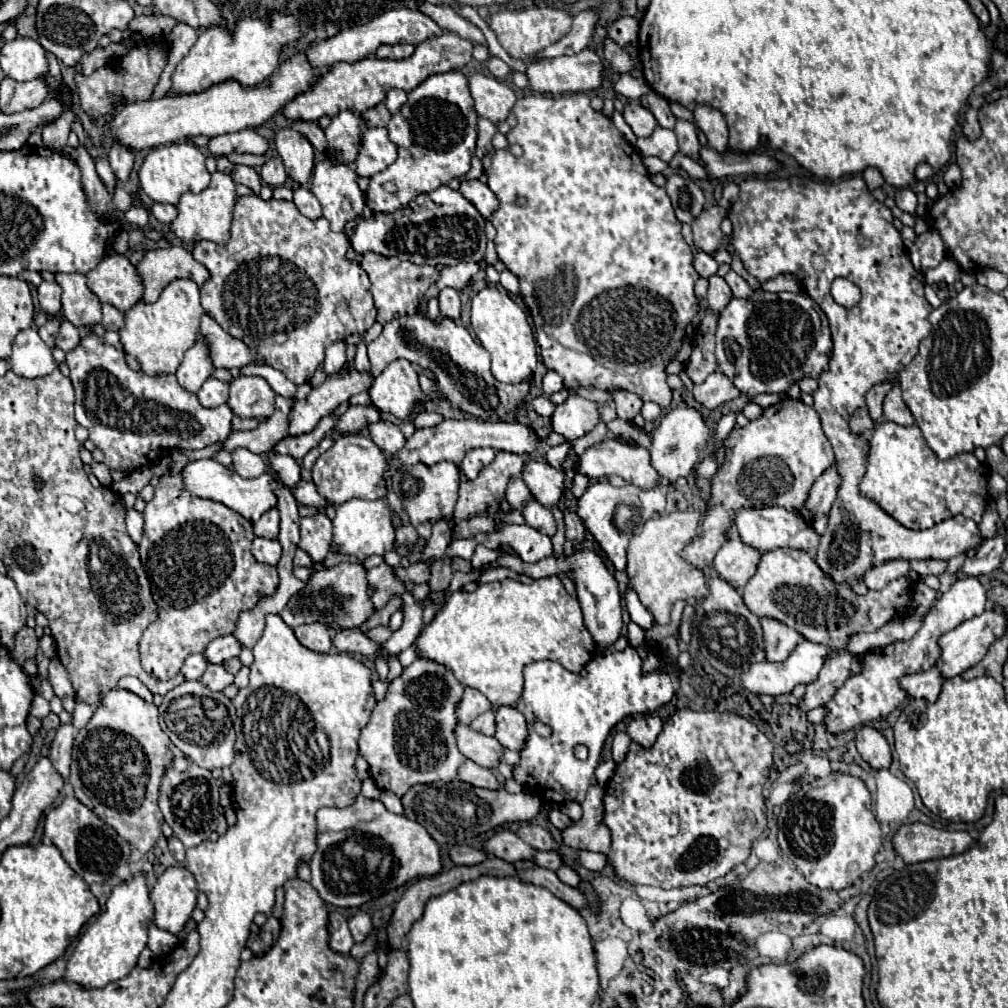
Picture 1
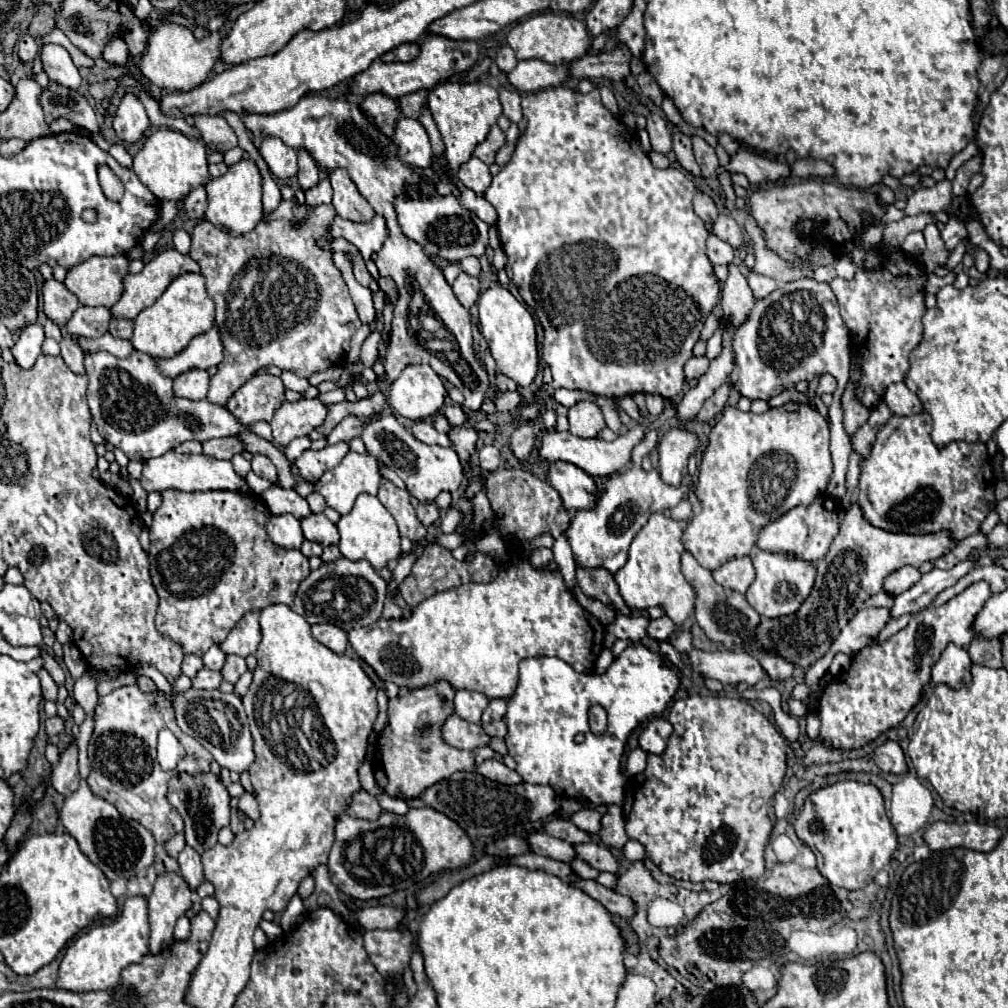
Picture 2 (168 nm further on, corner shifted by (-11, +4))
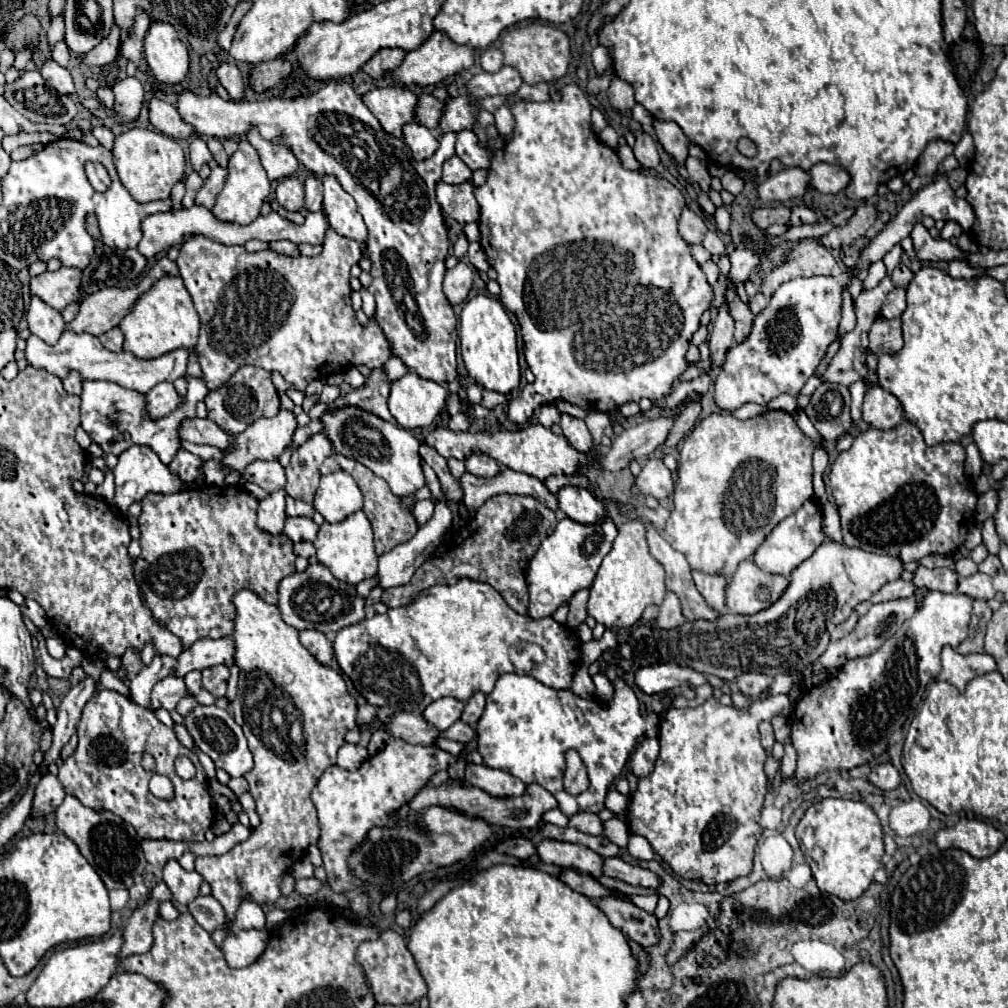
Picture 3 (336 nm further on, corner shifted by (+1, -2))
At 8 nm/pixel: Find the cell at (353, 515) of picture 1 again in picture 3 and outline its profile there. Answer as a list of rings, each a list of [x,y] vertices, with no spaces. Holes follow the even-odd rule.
[[[355,511],[349,517],[345,517],[341,523],[323,523],[319,529],[317,539],[313,541],[317,549],[319,563],[327,565],[335,577],[341,581],[357,585],[359,581],[371,577],[377,573],[377,553],[373,545],[373,529],[363,511]]]

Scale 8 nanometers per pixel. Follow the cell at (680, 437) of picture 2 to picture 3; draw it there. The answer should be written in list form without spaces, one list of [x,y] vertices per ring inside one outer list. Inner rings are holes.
[[[649,459],[641,473],[637,475],[635,479],[635,487],[641,495],[653,495],[655,499],[665,499],[673,493],[673,477],[671,477],[671,471],[665,467],[663,459]]]

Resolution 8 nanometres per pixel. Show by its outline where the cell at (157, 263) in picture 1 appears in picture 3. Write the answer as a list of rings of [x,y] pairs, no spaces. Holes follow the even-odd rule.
[[[161,257],[161,259],[145,273],[145,277],[143,277],[139,283],[131,285],[131,287],[125,287],[125,289],[105,287],[105,289],[99,289],[97,293],[87,295],[87,297],[83,299],[83,303],[81,303],[81,309],[79,309],[77,317],[75,317],[71,323],[67,323],[67,329],[75,331],[75,333],[89,333],[89,335],[103,335],[103,333],[107,333],[109,329],[117,327],[117,325],[121,323],[121,319],[135,307],[135,303],[139,301],[139,297],[141,297],[143,293],[147,293],[147,291],[151,289],[151,285],[153,285],[157,279],[165,277],[165,275],[179,275],[175,261],[171,261],[169,257]]]

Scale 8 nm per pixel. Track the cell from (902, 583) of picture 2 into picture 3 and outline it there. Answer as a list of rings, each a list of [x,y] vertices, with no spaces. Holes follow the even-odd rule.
[[[895,579],[885,583],[873,597],[871,603],[881,603],[881,601],[891,601],[891,599],[901,599],[901,597],[911,597],[915,593],[915,585],[905,579]]]

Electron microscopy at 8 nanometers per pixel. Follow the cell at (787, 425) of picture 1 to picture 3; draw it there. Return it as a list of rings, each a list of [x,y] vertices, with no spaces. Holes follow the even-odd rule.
[[[729,411],[701,419],[681,447],[679,481],[673,491],[675,509],[665,525],[667,541],[685,555],[691,569],[731,577],[741,561],[753,557],[755,549],[781,519],[795,513],[807,499],[813,499],[813,449],[815,441],[785,411],[765,411],[747,421],[735,419]]]

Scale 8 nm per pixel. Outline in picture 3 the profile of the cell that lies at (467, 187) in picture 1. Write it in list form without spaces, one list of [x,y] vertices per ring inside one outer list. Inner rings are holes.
[[[453,155],[451,159],[447,159],[443,163],[443,181],[445,183],[449,183],[449,185],[461,185],[461,183],[467,183],[471,179],[473,179],[471,169],[457,155]]]

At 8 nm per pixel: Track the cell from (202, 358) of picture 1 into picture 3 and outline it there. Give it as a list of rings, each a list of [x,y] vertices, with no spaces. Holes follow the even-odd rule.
[[[163,381],[163,383],[155,385],[155,387],[147,393],[147,413],[151,413],[151,417],[155,417],[155,419],[165,417],[165,415],[171,413],[179,403],[181,403],[181,395],[177,393],[175,385],[169,383],[169,381]]]

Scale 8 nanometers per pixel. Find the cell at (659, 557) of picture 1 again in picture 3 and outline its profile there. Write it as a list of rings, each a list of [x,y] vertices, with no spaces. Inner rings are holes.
[[[627,521],[619,525],[619,535],[613,541],[613,549],[605,555],[589,591],[591,595],[587,601],[587,613],[607,629],[631,627],[641,619],[641,613],[647,605],[663,603],[667,595],[665,569],[649,553],[647,525],[643,521]]]

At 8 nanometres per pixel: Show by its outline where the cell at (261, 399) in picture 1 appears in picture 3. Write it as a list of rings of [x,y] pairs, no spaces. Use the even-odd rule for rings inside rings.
[[[243,365],[221,389],[209,391],[203,399],[209,411],[209,419],[215,421],[221,429],[227,429],[227,433],[241,433],[251,423],[255,423],[261,417],[273,417],[279,413],[279,397],[277,389],[271,383],[271,375],[265,369]]]

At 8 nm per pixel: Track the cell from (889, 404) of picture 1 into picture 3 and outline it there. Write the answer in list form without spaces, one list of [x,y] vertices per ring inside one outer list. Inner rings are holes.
[[[869,387],[863,403],[863,419],[877,429],[893,429],[903,421],[903,405],[883,387]]]

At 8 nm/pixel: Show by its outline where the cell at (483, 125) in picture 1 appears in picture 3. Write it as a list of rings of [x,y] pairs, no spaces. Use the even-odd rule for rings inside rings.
[[[461,131],[461,133],[457,135],[455,153],[465,161],[465,165],[467,165],[471,171],[489,169],[491,153],[489,153],[487,149],[483,149],[483,145],[479,143],[479,137],[477,137],[473,131]]]

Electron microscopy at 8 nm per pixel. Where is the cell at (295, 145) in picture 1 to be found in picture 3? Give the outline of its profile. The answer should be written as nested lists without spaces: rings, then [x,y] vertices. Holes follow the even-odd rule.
[[[295,175],[281,179],[277,185],[277,201],[287,211],[301,211],[303,209],[303,183]]]

